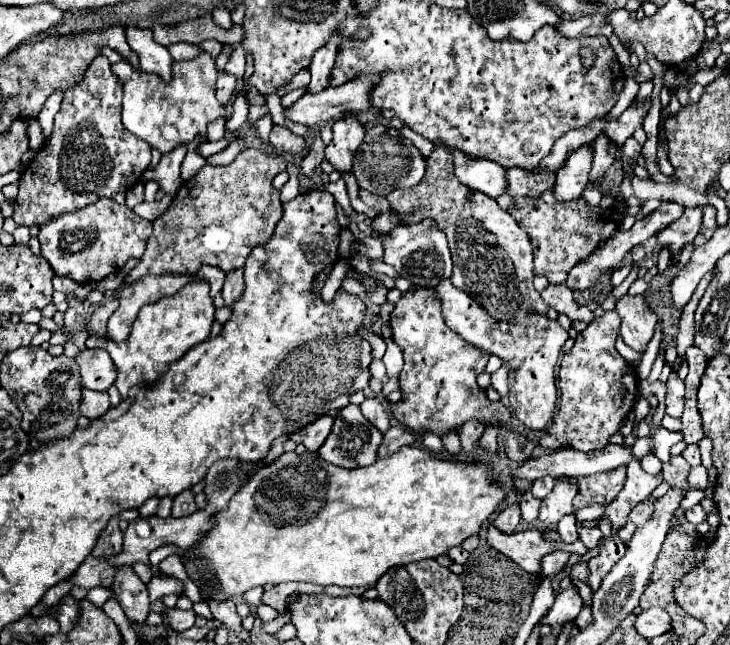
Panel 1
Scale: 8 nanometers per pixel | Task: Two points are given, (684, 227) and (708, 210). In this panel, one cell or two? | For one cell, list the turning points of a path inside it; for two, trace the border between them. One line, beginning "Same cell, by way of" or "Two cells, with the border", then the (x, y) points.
Two cells, with the border (692, 242), (695, 239), (695, 236), (697, 236), (697, 234), (699, 233), (699, 230), (701, 229), (701, 207)

